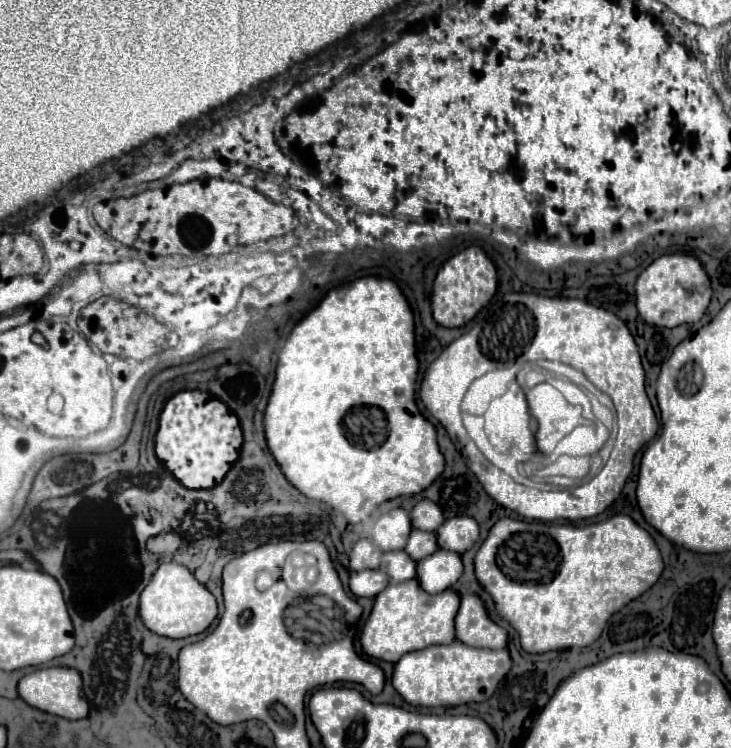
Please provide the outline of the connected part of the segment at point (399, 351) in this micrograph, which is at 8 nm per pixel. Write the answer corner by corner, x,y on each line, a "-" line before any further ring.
364,276
354,280
352,284
336,286
332,288
324,300
302,320
294,326
290,332
280,356
278,356
278,366
276,366
276,380
272,386
272,394
264,412
264,430
266,430
266,440
272,456
280,464
284,476
292,486
296,486
304,496
312,500
322,500
340,514
346,516
350,524
366,520
376,506
380,506
386,500
392,500
396,496
412,496
428,488
444,470
444,456
438,450
438,440
436,440
436,428
426,420
414,398
414,388
416,388
416,378
418,378
418,358
416,358
416,340
414,340
414,314
402,296
400,288
396,282
388,278
374,278
374,276

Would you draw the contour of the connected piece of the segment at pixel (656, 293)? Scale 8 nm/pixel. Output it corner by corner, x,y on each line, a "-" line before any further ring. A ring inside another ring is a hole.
664,254
660,258
656,258
636,280
636,308
640,312
640,316
644,318
644,322
652,324
652,326
664,326
664,328
674,328
680,324
694,324
702,318
702,314
706,312
708,304
712,298
712,286
710,286
710,278
704,272
702,264
698,262
698,258
690,256
690,254

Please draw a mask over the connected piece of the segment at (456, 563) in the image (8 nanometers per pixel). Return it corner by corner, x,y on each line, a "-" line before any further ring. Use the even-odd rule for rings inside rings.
436,550
418,562
418,580
428,594
438,594
456,584
462,574
462,558
458,552

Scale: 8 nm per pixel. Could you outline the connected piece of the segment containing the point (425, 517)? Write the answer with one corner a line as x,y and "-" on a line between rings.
426,498
414,506
410,516
412,516
412,526
426,532
434,532
444,522
442,510
432,500
426,500

